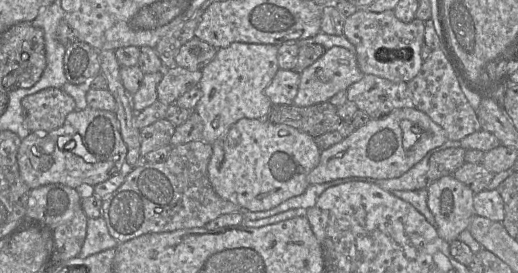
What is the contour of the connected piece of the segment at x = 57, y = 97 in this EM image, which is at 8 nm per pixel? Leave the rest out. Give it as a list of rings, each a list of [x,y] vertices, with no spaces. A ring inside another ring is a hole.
[[[45,88],[24,97],[21,101],[25,127],[33,133],[48,133],[61,127],[66,116],[76,110],[75,100],[61,88]]]

